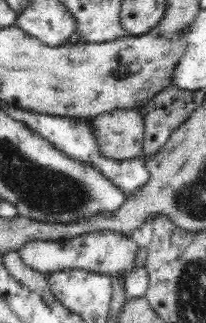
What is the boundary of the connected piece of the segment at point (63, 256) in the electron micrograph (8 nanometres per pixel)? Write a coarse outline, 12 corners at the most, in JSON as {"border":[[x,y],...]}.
{"border":[[95,231],[31,240],[18,254],[41,273],[88,270],[113,277],[135,268],[137,243]]}

